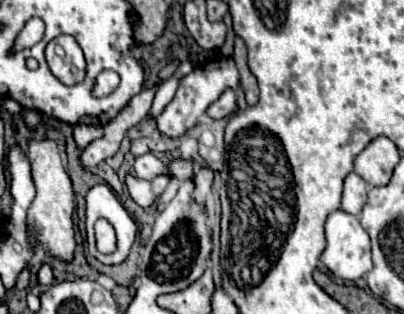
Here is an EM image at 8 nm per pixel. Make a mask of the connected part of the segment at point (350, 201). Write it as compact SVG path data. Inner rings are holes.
M351 172L343 184L341 210L345 210L347 214L353 214L353 216L359 216L359 212L363 210L363 206L367 202L367 190L369 190L367 182L361 176L357 176L355 172Z

